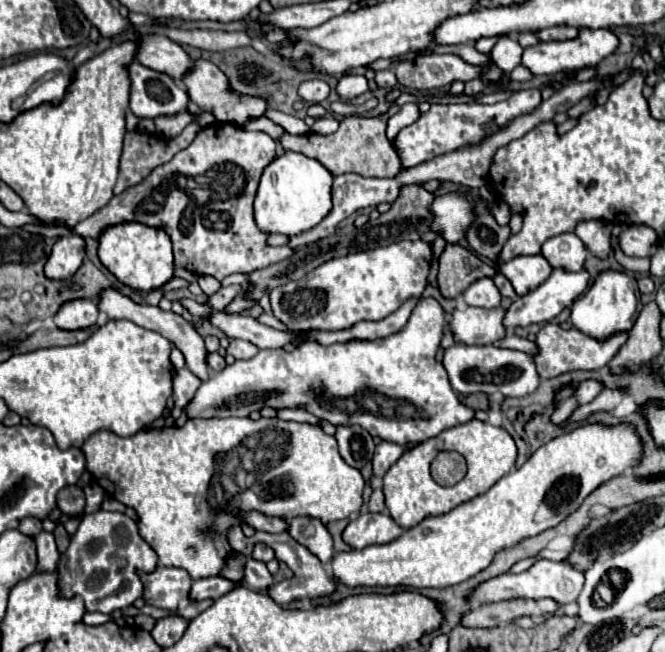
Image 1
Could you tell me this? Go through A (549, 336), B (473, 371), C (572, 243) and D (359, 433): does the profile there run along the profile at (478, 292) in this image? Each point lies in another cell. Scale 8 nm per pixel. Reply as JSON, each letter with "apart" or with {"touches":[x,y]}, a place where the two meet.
{"A":"apart","B":"apart","C":"apart","D":"apart"}

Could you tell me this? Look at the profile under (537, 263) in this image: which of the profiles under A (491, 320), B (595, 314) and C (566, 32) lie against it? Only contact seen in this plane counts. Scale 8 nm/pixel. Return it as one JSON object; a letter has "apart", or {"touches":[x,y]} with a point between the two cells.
{"A":"apart","B":"apart","C":"apart"}

